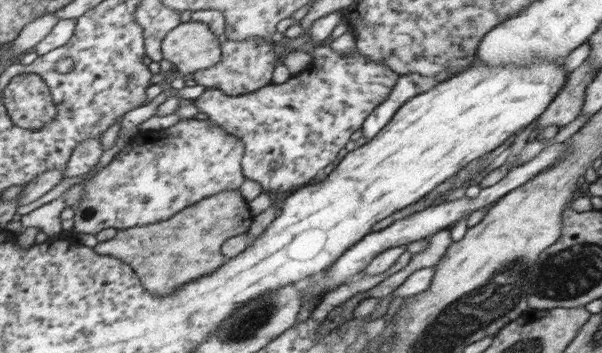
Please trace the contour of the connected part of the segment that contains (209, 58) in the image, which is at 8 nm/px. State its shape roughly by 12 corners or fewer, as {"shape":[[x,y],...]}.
{"shape":[[182,22],[162,53],[181,76],[222,59],[208,23]]}

